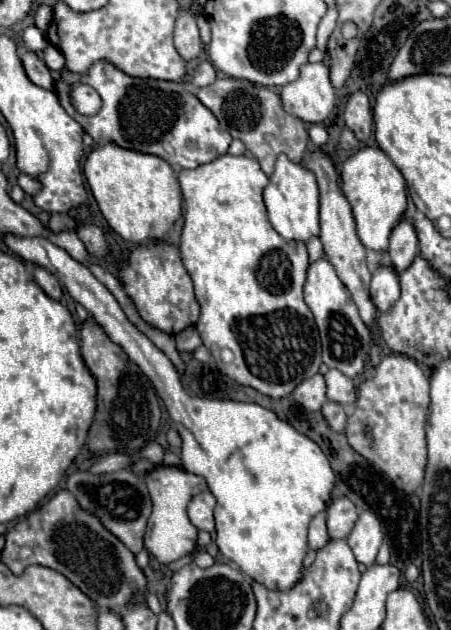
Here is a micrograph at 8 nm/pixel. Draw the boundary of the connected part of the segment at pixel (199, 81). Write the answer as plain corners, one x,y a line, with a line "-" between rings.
206,60
196,68
192,84
194,88
204,88
206,84
214,84
214,80
216,80
216,68

